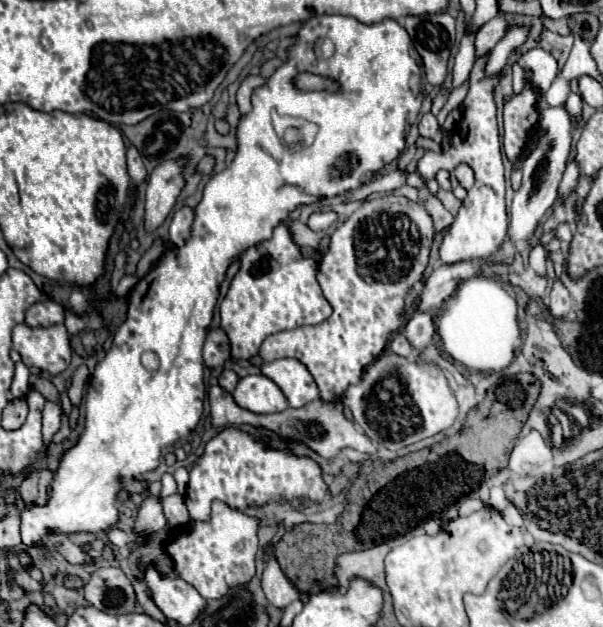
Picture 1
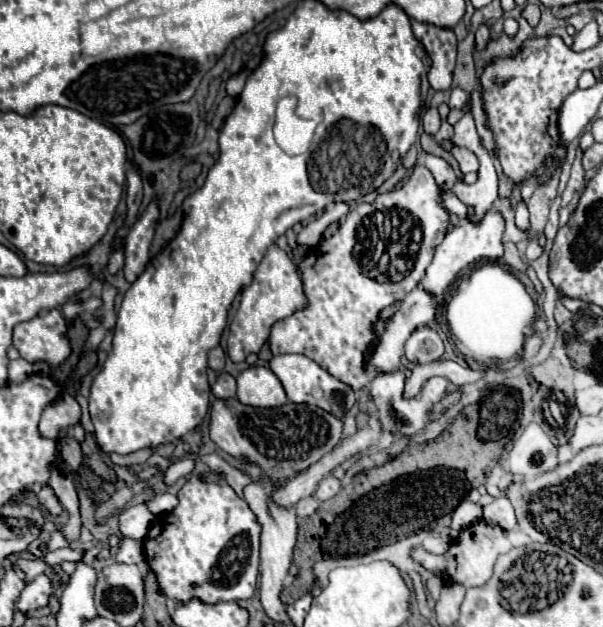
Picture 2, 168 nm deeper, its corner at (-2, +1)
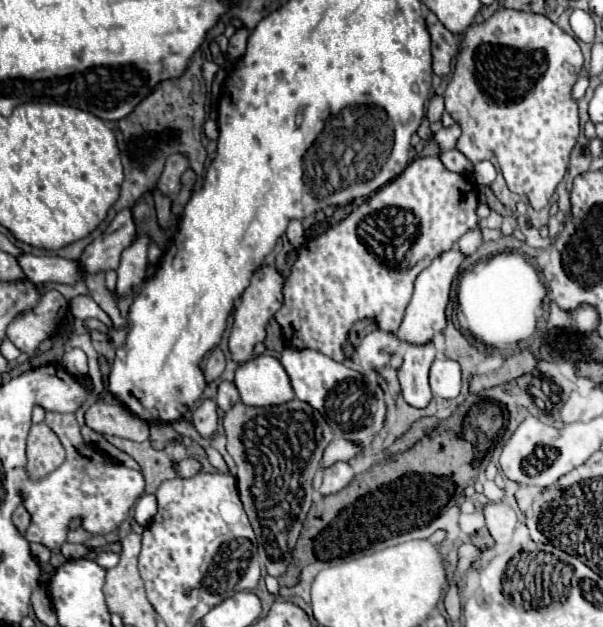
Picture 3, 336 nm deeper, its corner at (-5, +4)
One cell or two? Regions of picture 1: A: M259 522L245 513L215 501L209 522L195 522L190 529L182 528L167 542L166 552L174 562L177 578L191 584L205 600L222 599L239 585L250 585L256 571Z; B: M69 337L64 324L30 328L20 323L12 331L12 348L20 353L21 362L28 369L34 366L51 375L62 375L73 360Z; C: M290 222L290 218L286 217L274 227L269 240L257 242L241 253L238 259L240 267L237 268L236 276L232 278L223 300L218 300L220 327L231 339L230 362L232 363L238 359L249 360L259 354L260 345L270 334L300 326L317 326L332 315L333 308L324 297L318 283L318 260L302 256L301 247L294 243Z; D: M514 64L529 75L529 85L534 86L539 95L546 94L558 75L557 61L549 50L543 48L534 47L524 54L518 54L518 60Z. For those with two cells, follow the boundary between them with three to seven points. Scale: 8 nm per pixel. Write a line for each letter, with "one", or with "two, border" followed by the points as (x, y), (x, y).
A: one
B: one
C: one
D: one

